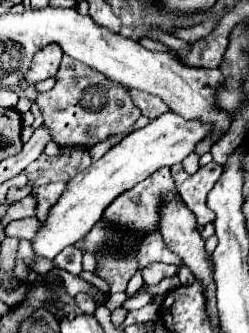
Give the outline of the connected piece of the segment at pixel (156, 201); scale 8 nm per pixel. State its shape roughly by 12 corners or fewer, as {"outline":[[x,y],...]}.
{"outline":[[167,166],[115,198],[103,216],[147,232],[159,224]]}

